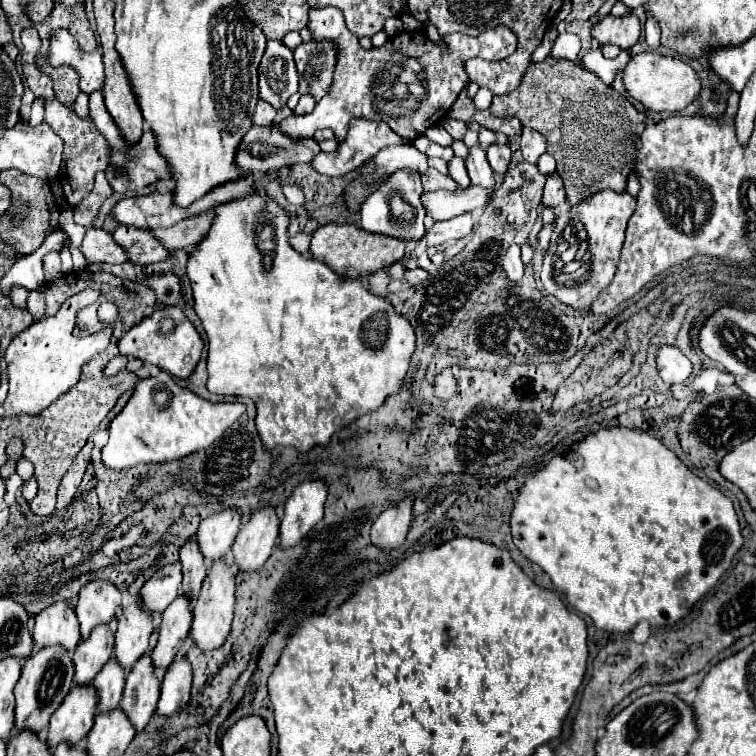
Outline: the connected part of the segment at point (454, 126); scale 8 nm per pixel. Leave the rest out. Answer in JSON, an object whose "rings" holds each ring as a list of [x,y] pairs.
{"rings":[[[448,118],[441,122],[443,128],[456,140],[463,139],[466,131],[466,124],[457,119]]]}

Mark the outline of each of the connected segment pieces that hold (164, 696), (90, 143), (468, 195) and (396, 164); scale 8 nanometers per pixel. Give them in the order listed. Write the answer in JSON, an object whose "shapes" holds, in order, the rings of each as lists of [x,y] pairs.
{"shapes":[[[[177,657],[167,667],[167,673],[163,677],[161,687],[161,699],[157,705],[157,711],[161,715],[173,715],[175,711],[183,709],[189,703],[191,697],[191,663],[187,657]]],[[[35,27],[23,29],[21,31],[21,41],[23,41],[23,51],[21,51],[21,63],[23,63],[23,73],[27,79],[29,89],[35,93],[37,99],[43,101],[45,105],[45,117],[43,121],[57,133],[63,137],[65,141],[65,151],[63,151],[63,167],[59,171],[59,181],[65,193],[65,199],[69,205],[77,205],[85,195],[89,195],[89,191],[93,189],[93,179],[97,171],[105,171],[109,167],[109,155],[111,155],[111,147],[107,143],[107,139],[99,133],[99,129],[93,125],[91,117],[81,119],[75,115],[75,111],[63,103],[59,103],[55,99],[55,93],[51,89],[51,81],[47,75],[39,73],[37,69],[37,53],[41,49],[41,41],[39,35],[35,31]]],[[[469,185],[467,189],[457,191],[437,191],[437,193],[423,193],[423,205],[427,213],[435,221],[447,221],[467,211],[483,209],[491,197],[491,189],[481,185]]],[[[391,145],[391,147],[381,149],[375,157],[371,157],[361,167],[357,177],[361,177],[361,181],[365,185],[373,185],[381,177],[385,177],[401,167],[409,167],[419,173],[425,173],[427,171],[427,157],[415,145]]]]}

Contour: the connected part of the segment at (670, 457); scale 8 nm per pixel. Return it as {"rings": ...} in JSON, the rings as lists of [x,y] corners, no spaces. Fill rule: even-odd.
{"rings":[[[605,427],[595,433],[589,433],[583,441],[573,443],[565,455],[553,457],[543,469],[539,469],[519,487],[519,497],[513,503],[509,525],[517,549],[531,563],[539,565],[549,575],[553,587],[565,595],[569,605],[591,617],[597,629],[615,631],[615,633],[629,633],[639,621],[649,621],[651,627],[667,627],[677,623],[681,617],[685,617],[691,611],[691,607],[707,591],[711,591],[717,585],[721,575],[729,569],[731,557],[743,545],[743,535],[739,531],[739,519],[733,509],[733,503],[719,489],[711,487],[709,483],[693,475],[683,465],[683,461],[673,451],[669,451],[659,439],[641,429],[627,429],[627,427]]]}

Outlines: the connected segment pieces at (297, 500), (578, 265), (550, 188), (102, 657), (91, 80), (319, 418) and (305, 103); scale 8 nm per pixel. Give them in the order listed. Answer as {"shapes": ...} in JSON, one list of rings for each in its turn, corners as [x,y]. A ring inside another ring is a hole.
{"shapes":[[[[323,479],[299,483],[285,503],[281,519],[279,545],[289,549],[305,537],[317,521],[323,519],[323,505],[327,499],[327,483]]],[[[603,189],[577,205],[565,205],[557,215],[557,227],[551,235],[549,249],[543,257],[541,283],[547,293],[555,295],[569,307],[589,309],[601,289],[613,279],[617,257],[625,239],[625,227],[635,209],[635,197],[627,191],[615,193]]],[[[547,175],[547,183],[543,189],[543,205],[549,205],[557,209],[561,203],[565,203],[565,187],[559,175]]],[[[97,625],[89,637],[81,639],[73,661],[75,661],[75,685],[89,685],[93,677],[101,671],[101,665],[111,659],[113,653],[113,633],[109,625]]],[[[57,29],[51,33],[47,63],[51,67],[67,65],[75,69],[79,75],[79,89],[83,93],[93,93],[97,89],[103,89],[105,75],[103,75],[101,49],[95,49],[91,53],[83,51],[67,29]]],[[[251,193],[247,197],[221,203],[213,211],[215,211],[215,217],[213,217],[211,229],[199,241],[199,245],[189,253],[189,259],[187,259],[187,279],[191,281],[191,289],[193,289],[195,313],[199,315],[203,329],[207,333],[207,339],[209,339],[207,389],[211,393],[219,393],[219,395],[245,395],[245,397],[253,399],[257,405],[255,421],[257,421],[259,437],[267,449],[283,445],[283,447],[295,447],[297,451],[307,453],[311,447],[315,447],[319,443],[321,445],[329,443],[329,439],[335,431],[339,431],[341,427],[347,427],[353,419],[365,415],[369,409],[377,409],[385,401],[387,395],[399,391],[399,387],[403,385],[403,379],[407,375],[411,355],[415,351],[413,327],[409,325],[407,319],[403,319],[393,309],[393,305],[387,299],[381,299],[381,297],[369,293],[359,279],[339,277],[325,263],[301,257],[289,243],[289,235],[287,235],[289,213],[281,205],[277,205],[271,197],[263,197],[261,193]],[[265,255],[271,257],[269,267],[265,267]]],[[[303,95],[303,97],[299,99],[299,103],[297,103],[297,107],[293,109],[293,113],[295,113],[295,115],[305,115],[305,113],[311,113],[311,109],[313,109],[315,105],[317,105],[317,103],[313,101],[313,97]]]]}

